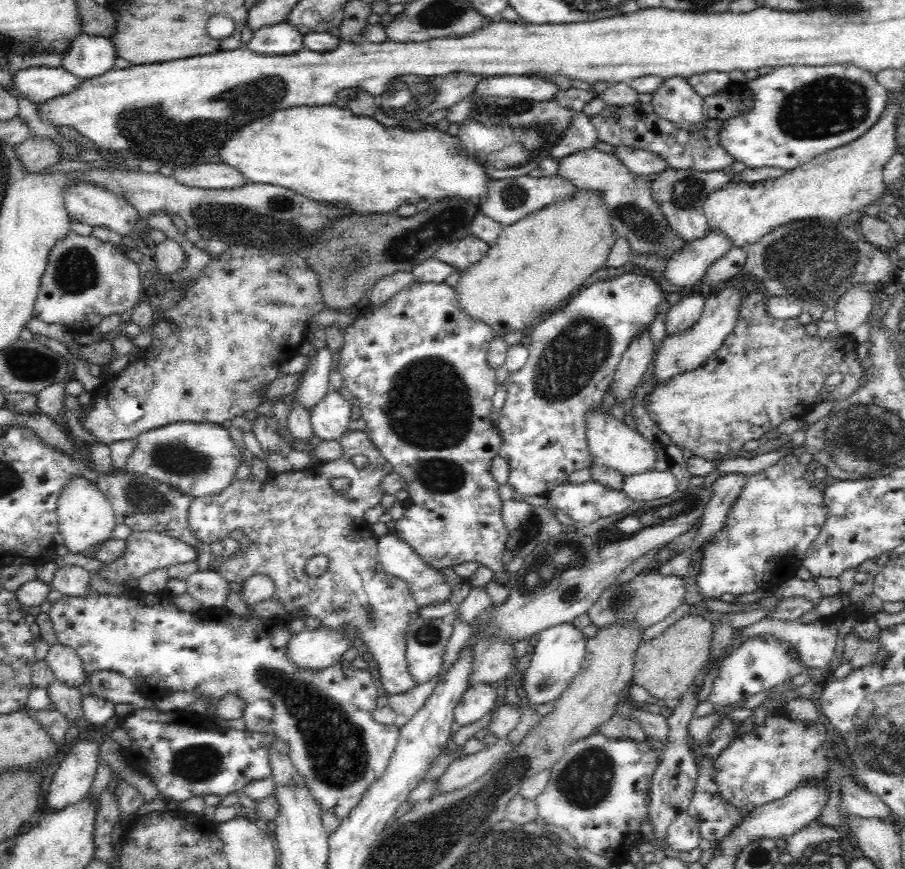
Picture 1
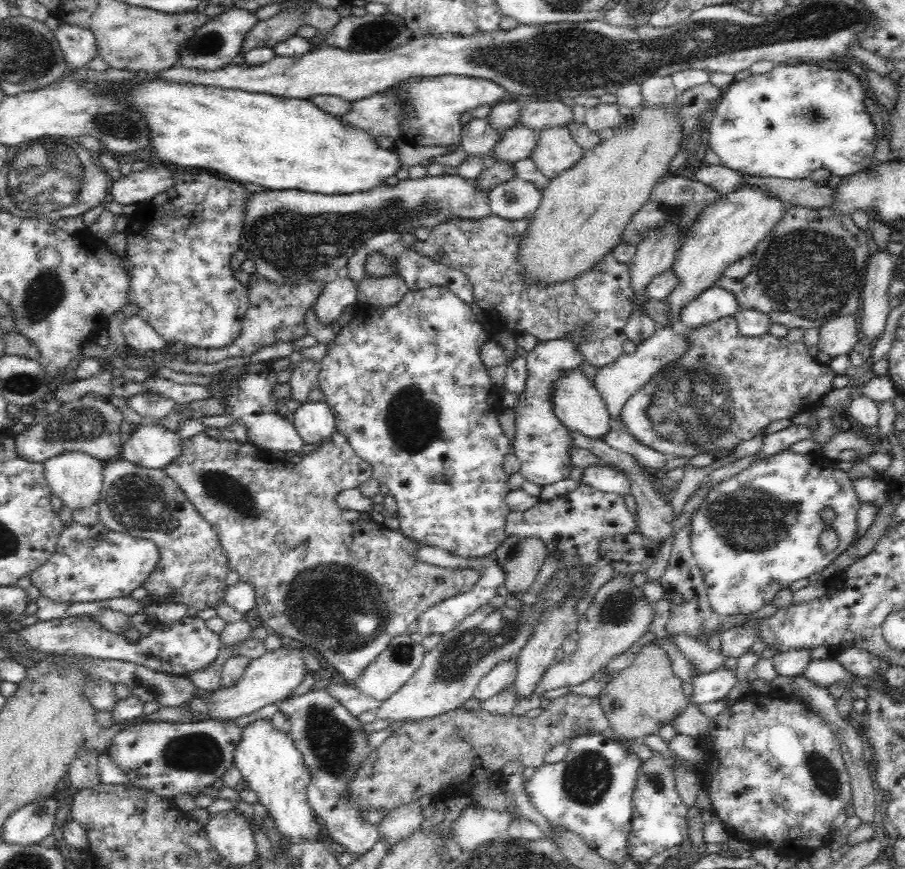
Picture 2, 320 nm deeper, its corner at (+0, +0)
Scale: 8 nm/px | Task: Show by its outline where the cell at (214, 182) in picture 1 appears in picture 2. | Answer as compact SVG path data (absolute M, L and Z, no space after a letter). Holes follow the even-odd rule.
M150 166L140 171L132 171L113 181L109 188L110 199L121 205L140 202L150 203L151 199L169 187L175 186L174 172L166 166Z

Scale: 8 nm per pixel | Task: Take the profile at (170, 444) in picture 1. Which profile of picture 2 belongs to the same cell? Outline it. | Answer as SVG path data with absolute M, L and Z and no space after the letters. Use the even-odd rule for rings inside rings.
M150 422L136 427L122 446L124 460L147 469L163 469L171 464L182 452L178 433L170 432Z

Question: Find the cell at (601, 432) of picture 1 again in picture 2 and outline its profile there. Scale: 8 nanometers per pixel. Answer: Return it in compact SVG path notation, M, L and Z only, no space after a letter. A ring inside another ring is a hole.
M580 368L572 369L554 382L554 396L551 400L554 402L556 418L559 418L559 421L569 430L576 430L588 438L601 439L612 428L611 418L603 398L600 397L592 380Z

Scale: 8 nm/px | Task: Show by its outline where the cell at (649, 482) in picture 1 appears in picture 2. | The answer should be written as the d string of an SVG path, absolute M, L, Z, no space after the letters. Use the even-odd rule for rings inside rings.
M599 463L583 468L580 482L591 486L593 489L622 496L630 493L632 487L623 471Z

